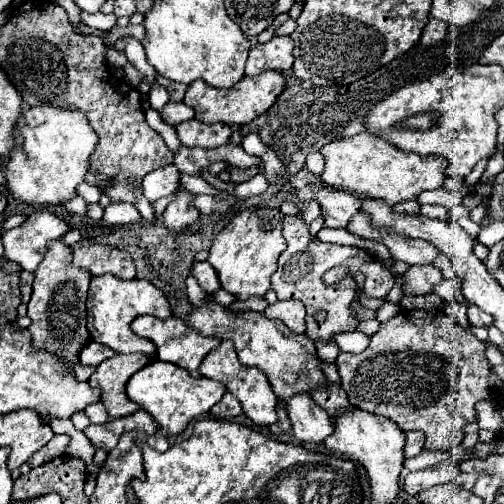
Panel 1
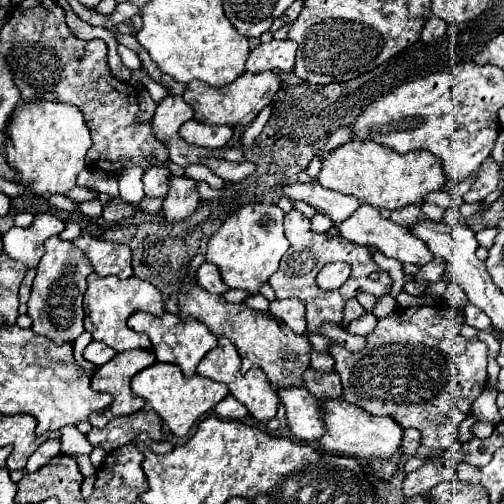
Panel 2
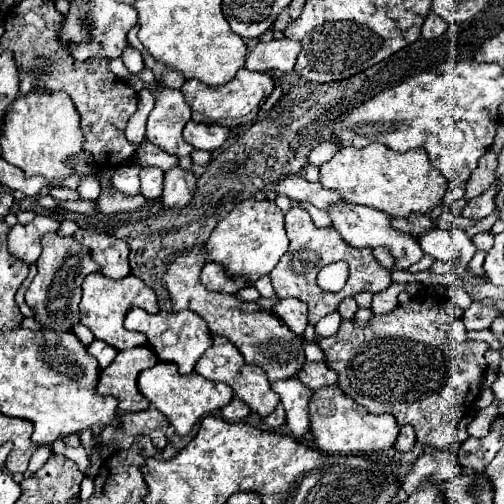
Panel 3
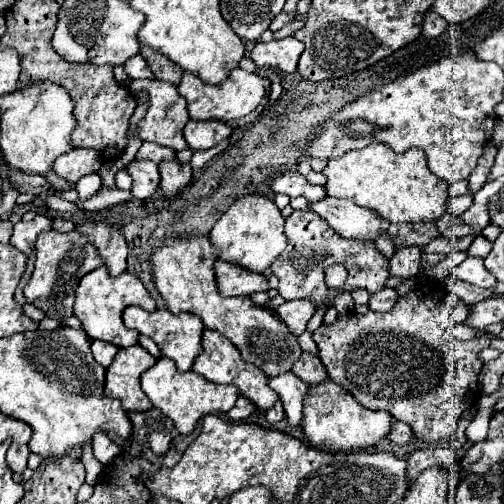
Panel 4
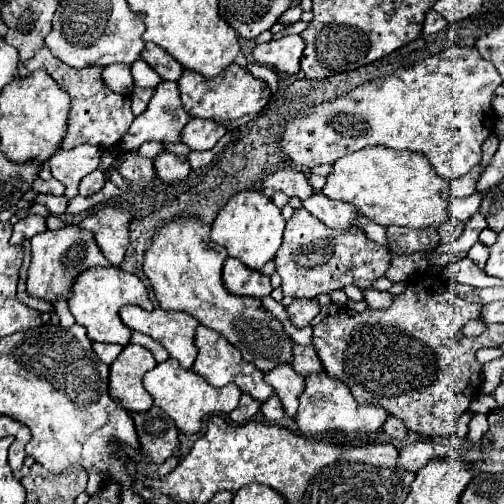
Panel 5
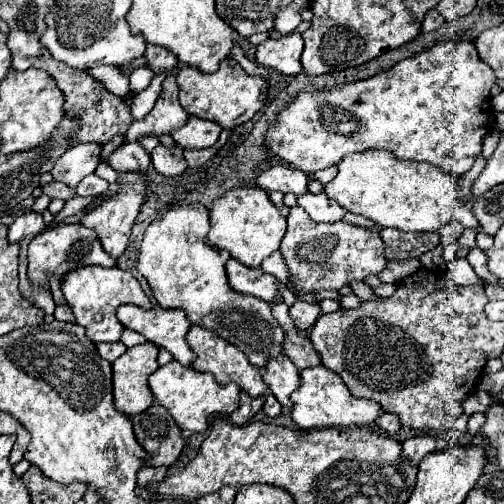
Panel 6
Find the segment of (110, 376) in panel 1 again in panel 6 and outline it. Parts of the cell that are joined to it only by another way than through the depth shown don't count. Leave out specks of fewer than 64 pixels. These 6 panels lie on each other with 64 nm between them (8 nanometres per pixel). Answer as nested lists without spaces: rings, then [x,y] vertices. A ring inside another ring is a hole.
[[[152,342],[128,348],[114,364],[114,404],[122,414],[138,414],[152,406],[148,376],[158,370],[158,346]]]

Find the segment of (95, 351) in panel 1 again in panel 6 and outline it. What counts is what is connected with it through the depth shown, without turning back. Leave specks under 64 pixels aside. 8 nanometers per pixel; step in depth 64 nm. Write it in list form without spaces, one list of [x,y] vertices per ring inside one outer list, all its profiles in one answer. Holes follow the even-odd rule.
[[[114,342],[114,344],[98,344],[98,352],[104,360],[114,362],[120,354],[126,352],[126,346],[122,342]]]

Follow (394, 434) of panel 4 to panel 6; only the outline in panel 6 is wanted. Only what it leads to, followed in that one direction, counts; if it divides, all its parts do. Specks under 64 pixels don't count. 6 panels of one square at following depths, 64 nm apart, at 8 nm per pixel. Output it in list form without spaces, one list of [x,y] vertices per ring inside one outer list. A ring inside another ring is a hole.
[[[390,412],[380,414],[378,420],[376,420],[376,424],[378,424],[384,432],[388,432],[388,434],[396,434],[396,432],[400,430],[400,420],[396,418],[396,414],[390,414]]]

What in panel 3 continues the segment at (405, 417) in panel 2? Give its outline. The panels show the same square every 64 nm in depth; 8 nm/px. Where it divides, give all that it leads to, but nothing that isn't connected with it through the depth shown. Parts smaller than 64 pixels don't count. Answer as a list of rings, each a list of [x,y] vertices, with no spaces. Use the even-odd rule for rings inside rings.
[[[426,294],[424,298],[412,296],[408,302],[398,304],[388,314],[374,314],[368,326],[356,326],[354,320],[342,320],[334,336],[316,336],[316,344],[322,348],[328,368],[338,374],[338,386],[346,396],[354,398],[372,414],[392,414],[400,426],[410,424],[416,430],[416,440],[420,444],[432,448],[448,448],[454,442],[456,426],[466,414],[468,404],[472,404],[480,394],[482,374],[486,370],[486,342],[466,340],[462,344],[454,344],[446,336],[448,324],[456,318],[462,318],[462,314],[464,312],[452,298],[434,294]]]

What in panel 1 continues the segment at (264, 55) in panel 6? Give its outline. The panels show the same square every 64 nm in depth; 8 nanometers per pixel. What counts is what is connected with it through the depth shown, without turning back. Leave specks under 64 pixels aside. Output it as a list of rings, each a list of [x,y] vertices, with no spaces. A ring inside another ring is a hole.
[[[274,36],[266,44],[258,44],[250,50],[248,62],[246,62],[246,74],[256,76],[266,70],[278,70],[284,72],[292,68],[294,64],[294,44],[288,36]]]

